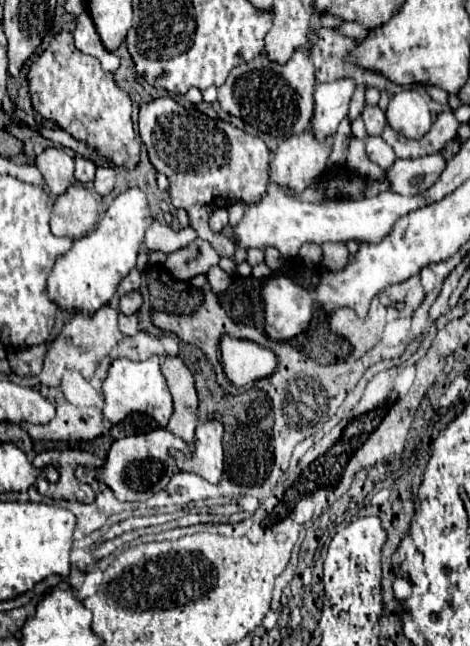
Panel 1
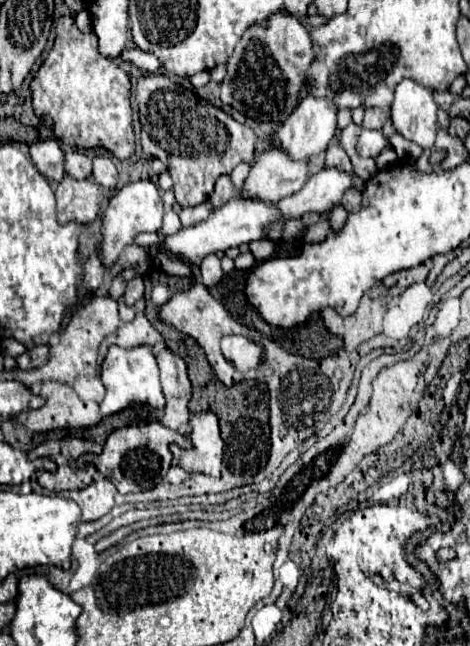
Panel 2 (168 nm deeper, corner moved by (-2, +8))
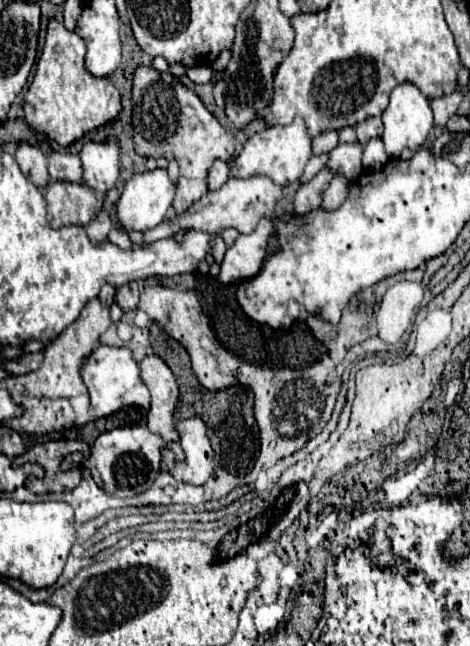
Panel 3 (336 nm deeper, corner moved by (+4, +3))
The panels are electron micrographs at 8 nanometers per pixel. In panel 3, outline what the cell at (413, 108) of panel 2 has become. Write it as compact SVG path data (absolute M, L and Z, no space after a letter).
M403 82L393 88L389 106L383 112L383 126L385 130L381 138L385 142L385 150L389 158L399 158L403 148L409 148L415 152L425 144L425 140L433 130L433 112L431 112L429 100L421 94L421 90L413 82Z

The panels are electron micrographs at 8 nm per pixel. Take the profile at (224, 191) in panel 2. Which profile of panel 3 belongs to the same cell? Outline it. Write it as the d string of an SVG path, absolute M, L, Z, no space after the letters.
M215 160L215 164L209 170L209 190L219 190L229 178L229 168L225 162Z

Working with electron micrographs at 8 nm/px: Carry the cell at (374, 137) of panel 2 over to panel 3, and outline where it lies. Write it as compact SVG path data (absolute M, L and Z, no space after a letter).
M361 142L339 144L337 148L333 148L329 152L327 166L333 174L343 174L347 180L357 180L357 176L361 176L361 172L363 172L361 158L363 158Z

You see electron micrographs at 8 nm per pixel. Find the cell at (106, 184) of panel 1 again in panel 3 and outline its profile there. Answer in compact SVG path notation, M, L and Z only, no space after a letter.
M87 142L81 150L83 180L89 188L97 192L109 192L119 176L119 146L117 142Z

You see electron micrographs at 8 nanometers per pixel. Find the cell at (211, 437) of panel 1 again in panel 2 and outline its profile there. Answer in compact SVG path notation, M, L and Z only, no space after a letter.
M203 411L195 413L189 419L191 425L191 441L195 447L195 463L193 471L219 477L223 467L223 449L225 443L219 435L219 421L215 413Z

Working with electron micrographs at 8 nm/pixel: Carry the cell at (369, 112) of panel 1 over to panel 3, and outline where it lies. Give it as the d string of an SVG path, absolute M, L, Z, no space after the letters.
M367 118L359 122L355 128L357 128L357 138L361 144L367 144L371 138L379 138L383 134L381 118Z

